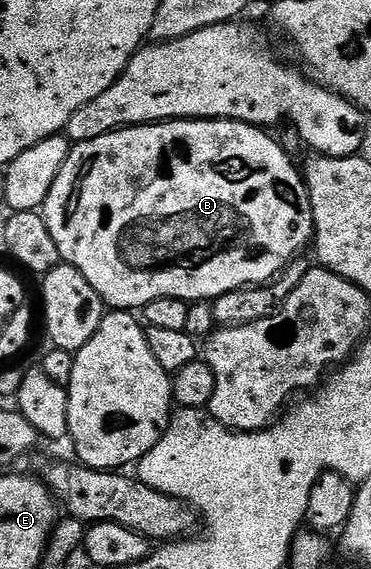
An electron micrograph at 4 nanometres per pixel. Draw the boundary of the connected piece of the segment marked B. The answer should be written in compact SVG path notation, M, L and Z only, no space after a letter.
M171 119L164 123L146 123L144 125L126 125L115 131L108 131L106 135L95 137L86 143L76 144L70 150L67 161L63 165L63 169L59 169L59 177L55 177L55 185L51 185L51 193L47 193L47 201L43 208L43 214L47 221L47 229L51 229L51 238L55 241L55 245L59 245L59 253L62 260L68 266L79 269L79 273L83 273L83 277L87 277L87 281L91 285L91 289L95 289L95 293L99 293L101 300L110 308L119 311L132 312L134 309L144 309L151 301L159 301L159 297L175 297L186 301L212 301L217 299L223 293L231 293L248 289L250 287L260 287L266 283L273 282L294 259L302 254L301 250L307 248L313 241L313 214L311 213L311 201L309 200L309 190L305 187L305 181L302 172L293 164L293 159L272 139L268 130L260 127L253 127L249 123L237 123L233 119Z

